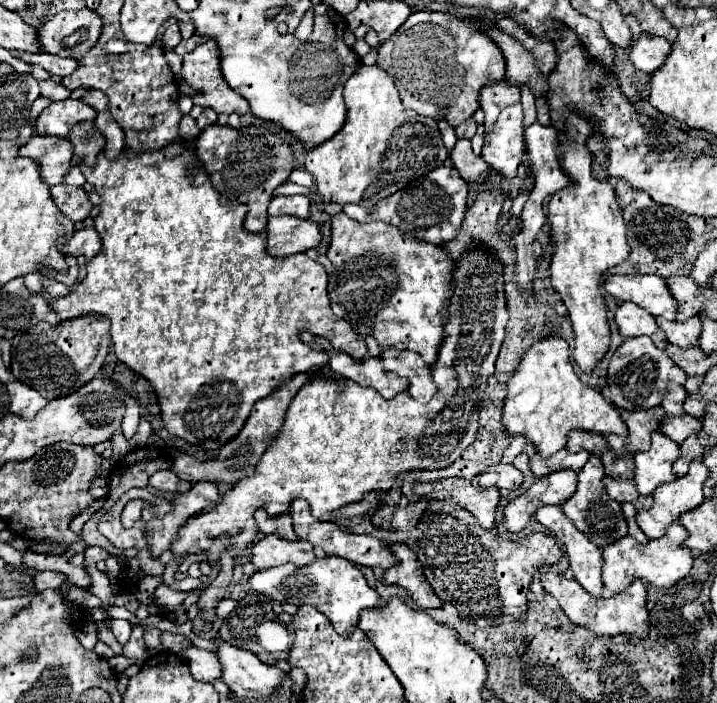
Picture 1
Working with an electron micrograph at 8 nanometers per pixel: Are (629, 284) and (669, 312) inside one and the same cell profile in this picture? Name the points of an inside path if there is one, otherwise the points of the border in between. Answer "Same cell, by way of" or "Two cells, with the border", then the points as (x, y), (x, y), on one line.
Same cell, by way of (646, 289), (665, 293)

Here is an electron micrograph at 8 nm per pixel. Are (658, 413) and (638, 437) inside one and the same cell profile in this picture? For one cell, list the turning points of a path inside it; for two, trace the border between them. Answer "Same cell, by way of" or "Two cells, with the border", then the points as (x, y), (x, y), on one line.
Same cell, by way of (650, 426)

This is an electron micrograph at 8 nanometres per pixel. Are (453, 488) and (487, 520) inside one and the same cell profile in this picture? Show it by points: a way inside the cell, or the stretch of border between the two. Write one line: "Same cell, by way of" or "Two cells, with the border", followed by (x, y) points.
Same cell, by way of (472, 500)

